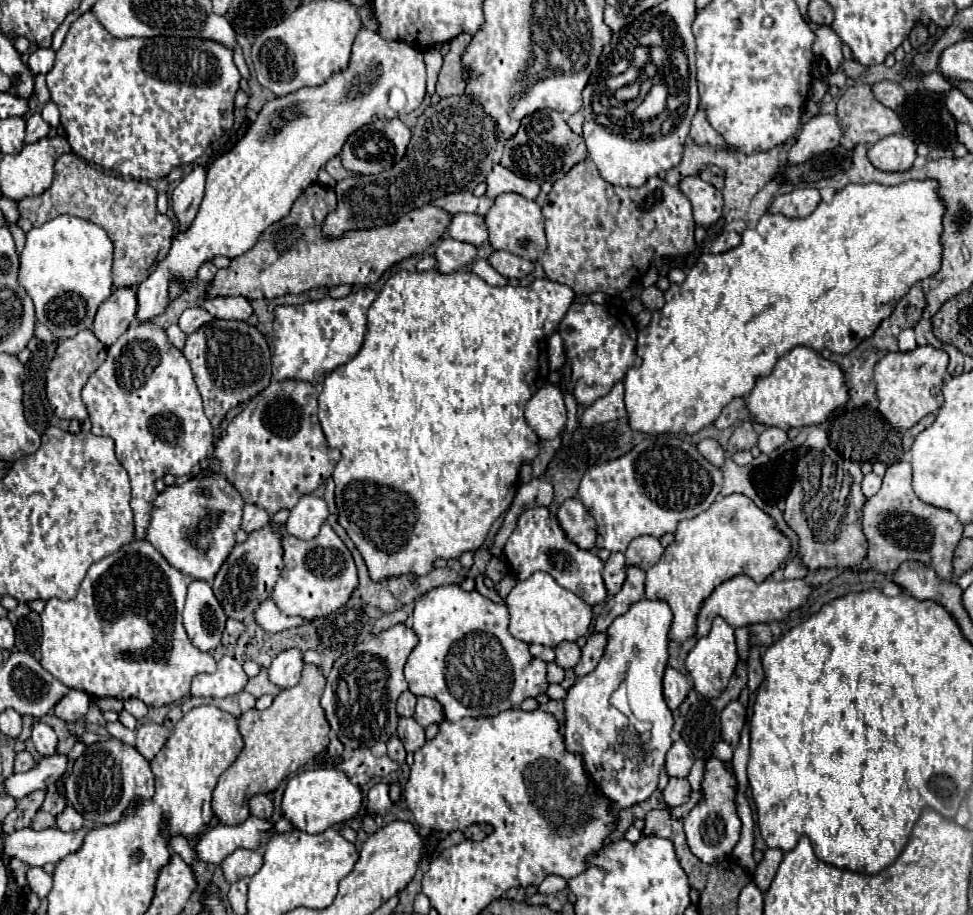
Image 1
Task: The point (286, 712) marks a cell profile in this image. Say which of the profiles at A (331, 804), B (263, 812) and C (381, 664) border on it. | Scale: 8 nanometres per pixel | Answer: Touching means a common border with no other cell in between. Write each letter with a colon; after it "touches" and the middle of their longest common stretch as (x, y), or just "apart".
A: touches (294, 774)
B: touches (251, 797)
C: touches (323, 709)

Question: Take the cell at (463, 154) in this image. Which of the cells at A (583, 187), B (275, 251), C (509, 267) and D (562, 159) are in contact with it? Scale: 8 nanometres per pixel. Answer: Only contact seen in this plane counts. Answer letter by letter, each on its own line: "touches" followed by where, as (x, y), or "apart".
A: apart
B: touches (366, 228)
C: apart
D: touches (499, 152)

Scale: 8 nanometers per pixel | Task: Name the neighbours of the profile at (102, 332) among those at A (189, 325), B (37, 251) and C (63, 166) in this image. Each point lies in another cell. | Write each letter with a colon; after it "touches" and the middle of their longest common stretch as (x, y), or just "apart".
A: apart
B: touches (99, 306)
C: touches (125, 286)

